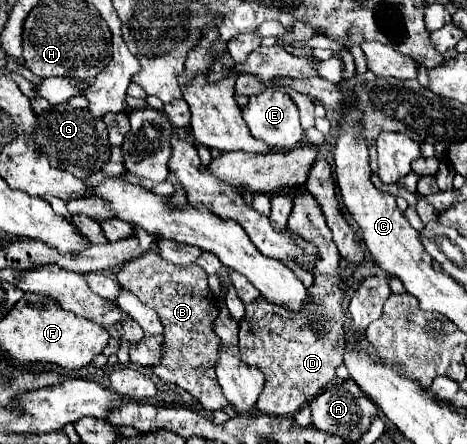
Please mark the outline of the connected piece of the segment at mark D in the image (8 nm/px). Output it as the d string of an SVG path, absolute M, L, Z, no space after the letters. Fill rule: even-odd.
M295 190L295 206L289 216L289 230L311 240L319 248L319 264L315 270L315 284L309 288L311 304L307 312L291 314L281 306L267 300L253 300L245 304L245 316L239 320L239 350L241 360L249 366L257 366L265 374L265 388L257 400L257 408L271 416L293 416L307 402L325 390L335 378L335 370L343 360L343 322L341 312L343 292L339 288L339 252L331 238L331 230L325 224L325 216L319 204L307 190Z

